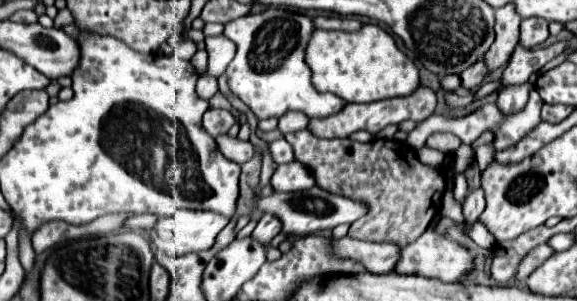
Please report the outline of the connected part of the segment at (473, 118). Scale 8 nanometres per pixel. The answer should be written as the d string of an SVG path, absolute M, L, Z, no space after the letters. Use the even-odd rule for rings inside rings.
M531 90L531 98L529 98L527 106L525 106L521 112L515 112L515 114L509 114L509 116L505 116L495 104L485 104L483 108L479 108L477 112L473 112L473 114L465 116L465 118L429 116L429 118L423 120L421 124L417 124L417 128L415 128L413 132L409 132L407 144L409 144L413 150L417 150L417 148L419 148L419 142L425 142L433 132L450 132L456 135L464 144L457 150L457 154L455 154L455 174L463 174L463 172L469 168L471 160L473 160L473 154L471 154L473 150L471 150L471 146L467 145L471 145L471 143L486 130L493 132L493 136L495 136L495 144L493 144L495 150L505 150L505 148L509 148L511 144L517 144L517 140L521 140L531 128L535 128L535 124L541 122L541 118L539 118L541 104L543 104L543 102L541 102L537 90Z

